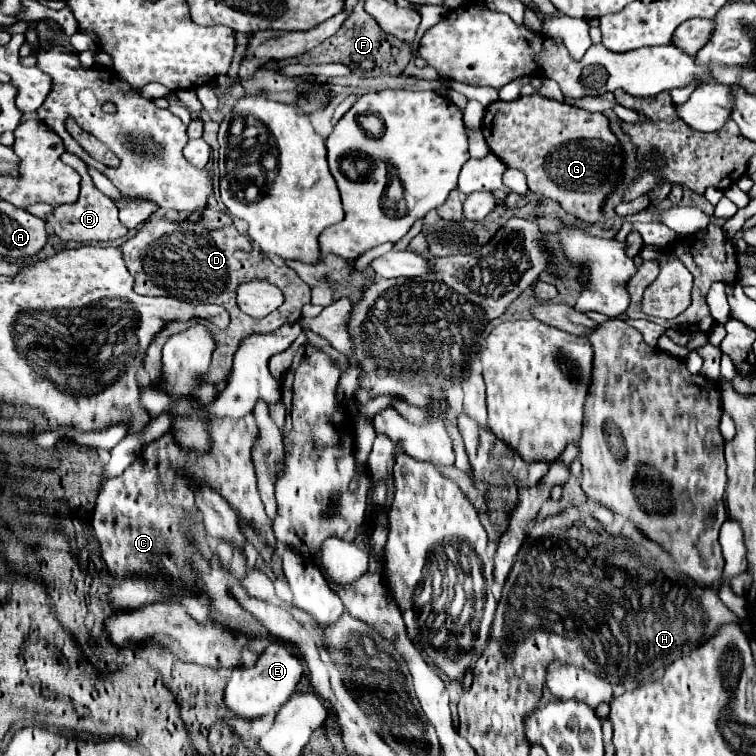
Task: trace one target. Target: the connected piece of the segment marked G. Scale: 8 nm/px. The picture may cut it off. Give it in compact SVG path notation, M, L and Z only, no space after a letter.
M533 94L521 96L513 102L493 102L485 112L481 132L495 156L499 156L509 168L517 168L527 176L531 192L559 202L565 212L587 224L595 224L603 216L603 206L611 194L611 172L617 172L615 178L619 178L623 166L623 150L617 136L609 128L607 116Z

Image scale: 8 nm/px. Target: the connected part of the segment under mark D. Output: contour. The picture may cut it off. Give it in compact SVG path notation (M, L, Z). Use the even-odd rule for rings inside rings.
M205 208L197 222L169 220L165 216L155 214L147 222L143 222L139 232L131 240L121 244L121 250L127 260L127 268L135 278L137 294L201 300L209 304L219 304L229 312L231 324L225 329L219 329L207 321L202 322L217 340L217 350L213 354L213 362L205 378L209 384L217 384L225 380L241 340L245 340L251 334L271 334L283 324L299 322L301 308L305 306L305 302L311 300L311 288L303 280L299 280L295 270L255 250L251 242L237 232L231 216L223 212L215 212L211 208ZM171 234L175 234L175 240L161 240L161 238L169 238ZM243 280L267 280L269 284L279 286L285 296L285 302L263 320L255 320L243 314L235 300L235 292L239 284L243 284Z

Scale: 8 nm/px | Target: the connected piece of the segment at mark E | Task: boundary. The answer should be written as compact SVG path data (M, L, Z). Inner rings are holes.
M273 642L259 654L259 658L253 666L239 668L233 674L233 678L225 686L223 700L225 700L227 708L243 720L253 720L263 714L275 714L293 694L295 684L299 682L301 674L303 674L303 664L301 664L297 652L283 646L281 642Z

